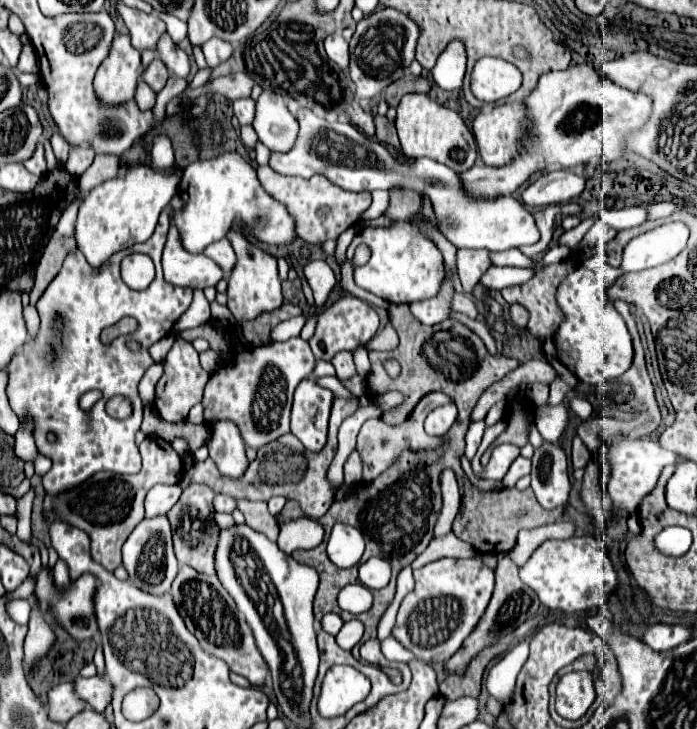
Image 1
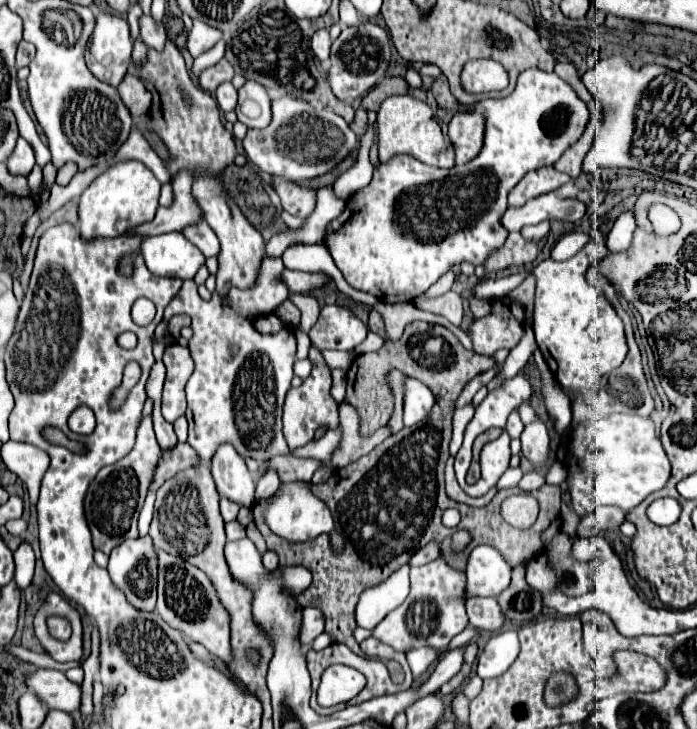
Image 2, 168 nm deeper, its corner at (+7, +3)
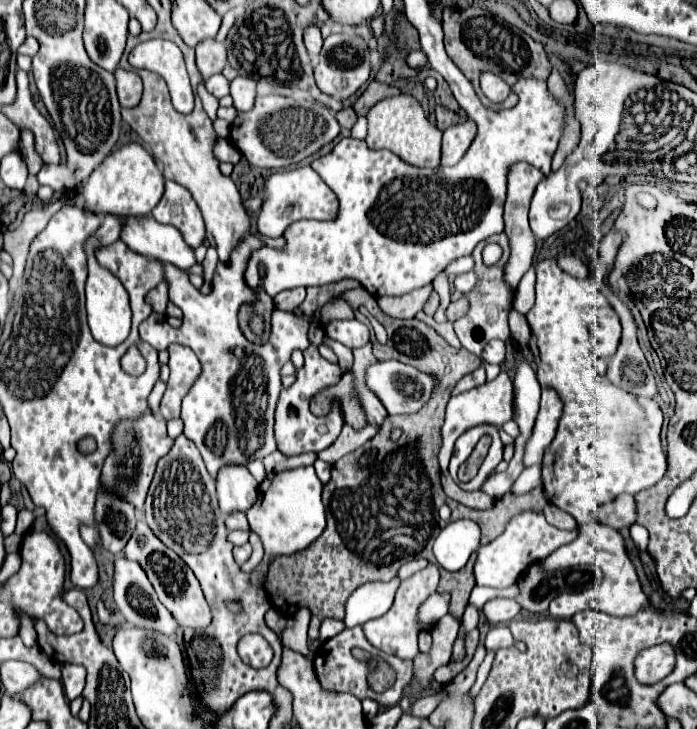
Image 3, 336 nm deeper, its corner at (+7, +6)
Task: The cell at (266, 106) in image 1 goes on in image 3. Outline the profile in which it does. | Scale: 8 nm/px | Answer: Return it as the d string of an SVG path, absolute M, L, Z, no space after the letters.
M235 77L231 81L231 97L237 111L251 111L257 97L257 81L247 77Z

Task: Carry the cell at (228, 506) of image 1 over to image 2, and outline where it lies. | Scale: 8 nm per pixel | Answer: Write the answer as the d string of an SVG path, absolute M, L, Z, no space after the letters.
M221 498L221 514L225 518L225 522L231 522L237 518L237 512L239 512L239 506L235 502L229 502L227 498Z

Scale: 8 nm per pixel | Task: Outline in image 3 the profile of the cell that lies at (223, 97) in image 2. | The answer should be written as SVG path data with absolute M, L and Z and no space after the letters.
M213 75L213 77L209 77L209 79L205 81L205 85L207 85L207 91L209 91L211 95L215 95L217 99L229 95L229 81L227 81L223 75Z

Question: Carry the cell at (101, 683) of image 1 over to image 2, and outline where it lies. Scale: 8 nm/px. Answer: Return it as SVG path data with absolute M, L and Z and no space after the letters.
M35 670L25 676L25 684L29 690L37 694L37 698L49 710L75 712L79 710L81 686L71 682L59 670Z

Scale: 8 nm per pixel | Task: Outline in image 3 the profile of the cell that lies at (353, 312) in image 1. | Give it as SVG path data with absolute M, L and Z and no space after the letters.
M357 319L329 321L323 325L323 331L329 339L343 343L345 347L361 347L369 341L369 327Z

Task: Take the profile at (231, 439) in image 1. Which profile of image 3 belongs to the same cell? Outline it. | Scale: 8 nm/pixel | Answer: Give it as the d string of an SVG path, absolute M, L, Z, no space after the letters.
M229 465L217 473L217 499L225 515L233 511L247 511L257 499L257 479L247 467Z

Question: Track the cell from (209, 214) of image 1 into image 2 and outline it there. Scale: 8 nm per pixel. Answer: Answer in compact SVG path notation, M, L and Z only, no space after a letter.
M181 172L177 174L171 184L173 184L173 192L175 192L175 202L169 208L159 208L155 218L143 226L135 226L131 230L125 232L125 236L137 236L137 234L145 234L145 236L155 236L155 234L165 234L165 232L173 232L173 230L183 230L185 226L189 226L191 222L195 222L197 218L201 218L201 208L197 206L195 198L191 196L191 174L189 172Z

